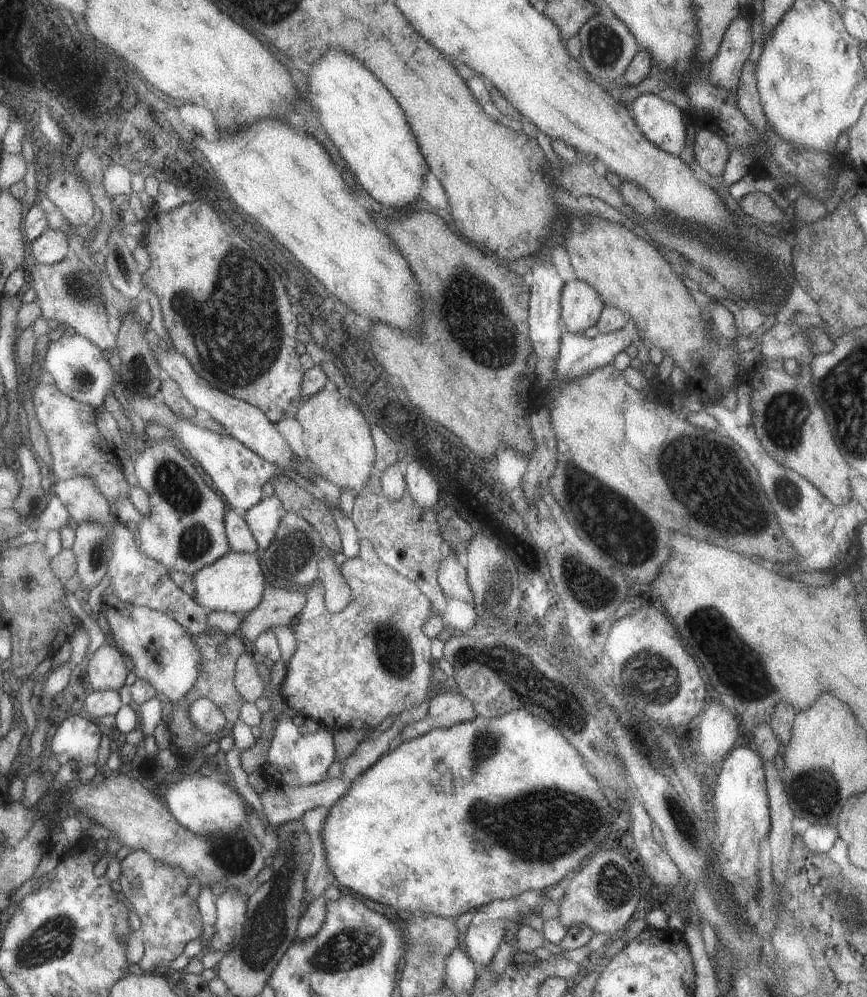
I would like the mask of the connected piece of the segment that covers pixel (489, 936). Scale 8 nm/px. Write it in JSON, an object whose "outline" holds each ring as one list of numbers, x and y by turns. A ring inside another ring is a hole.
{"outline":[[473,912,463,942,466,954,475,966,485,966,493,959,497,946,506,938,505,924,502,919,491,920,483,912]]}

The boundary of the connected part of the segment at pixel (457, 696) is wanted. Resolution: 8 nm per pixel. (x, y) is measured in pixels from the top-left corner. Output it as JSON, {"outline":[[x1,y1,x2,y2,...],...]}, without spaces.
{"outline":[[456,689,442,694,431,694,428,703,427,720,432,728,449,728,460,722,475,718,471,701]]}

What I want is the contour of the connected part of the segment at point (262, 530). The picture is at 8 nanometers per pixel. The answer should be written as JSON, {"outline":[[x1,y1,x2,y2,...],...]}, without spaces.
{"outline":[[275,493,268,497,265,496,258,505,247,511,245,518,260,544,260,548,266,549,271,546,277,536,279,521,285,512,282,502]]}

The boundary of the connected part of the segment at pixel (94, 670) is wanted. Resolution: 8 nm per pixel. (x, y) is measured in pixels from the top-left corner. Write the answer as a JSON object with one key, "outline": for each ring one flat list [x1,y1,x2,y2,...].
{"outline":[[110,637,93,652,84,673,94,689,121,690,125,686,129,670,123,655,125,656]]}

